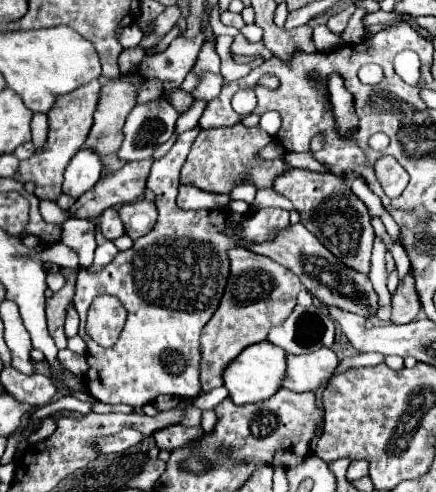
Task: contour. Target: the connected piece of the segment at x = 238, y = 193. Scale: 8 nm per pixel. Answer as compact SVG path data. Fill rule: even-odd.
M243 182L237 186L237 190L231 192L231 200L245 200L247 204L253 204L255 192L257 192L257 188L253 186L253 182Z

